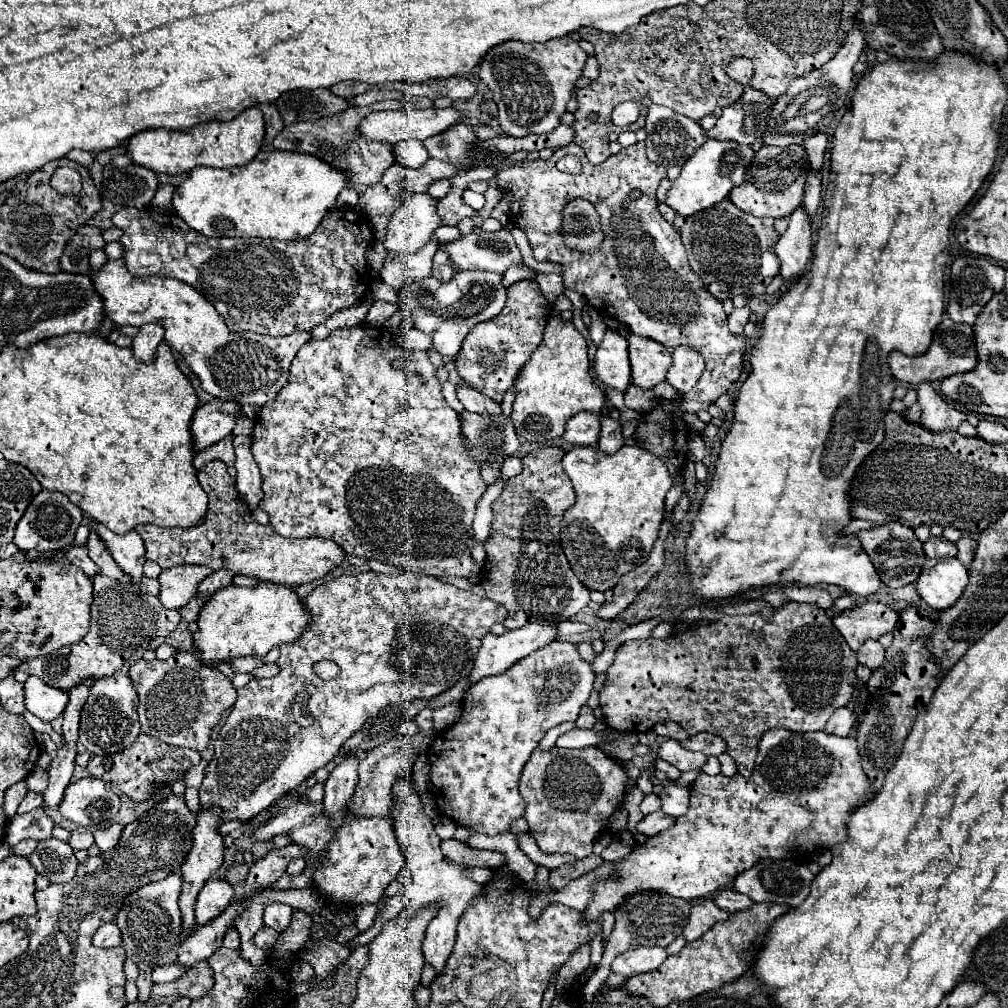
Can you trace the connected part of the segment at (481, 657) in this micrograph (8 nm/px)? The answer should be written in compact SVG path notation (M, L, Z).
M531 622L527 626L521 626L521 628L515 628L515 630L509 630L505 632L503 636L495 636L495 634L487 634L483 636L481 640L481 646L479 646L479 654L475 658L475 664L473 664L473 672L471 672L471 684L485 678L485 676L495 676L495 674L503 674L509 666L513 666L517 660L521 660L523 656L551 644L555 638L557 638L557 630L559 626L557 624L543 624L543 622Z

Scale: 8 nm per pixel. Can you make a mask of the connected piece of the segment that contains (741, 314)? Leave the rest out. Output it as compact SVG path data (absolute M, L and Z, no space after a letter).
M743 306L739 310L733 310L733 314L729 314L729 330L733 334L743 334L745 324L749 322L749 314L751 314L749 306Z

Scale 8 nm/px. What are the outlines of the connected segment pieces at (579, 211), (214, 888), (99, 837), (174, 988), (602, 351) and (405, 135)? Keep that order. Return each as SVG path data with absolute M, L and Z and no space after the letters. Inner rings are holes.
M575 198L567 202L567 206L563 208L561 230L565 244L579 252L599 250L605 240L595 206L583 198Z
M207 880L195 902L195 920L199 926L215 920L235 902L235 890L225 880Z
M113 824L113 826L109 826L109 828L95 830L95 844L99 846L99 850L101 850L101 852L111 850L111 848L119 842L121 830L123 830L123 826L121 826L121 824Z
M203 962L197 964L195 968L187 970L181 978L169 984L153 984L151 996L155 998L165 998L165 996L187 996L187 998L201 998L209 988L213 986L213 972L211 968Z
M607 330L601 346L595 354L597 378L619 392L625 392L631 384L631 368L627 358L627 340Z
M401 108L401 110L391 110L391 112L371 112L369 116L365 116L359 124L359 134L365 140L379 140L379 142L389 142L389 144L397 144L409 138L415 140L425 140L431 138L439 132L445 132L449 126L459 122L459 112L455 112L453 108L445 108L445 110L437 110L437 108L427 108L427 110L409 110L409 108Z

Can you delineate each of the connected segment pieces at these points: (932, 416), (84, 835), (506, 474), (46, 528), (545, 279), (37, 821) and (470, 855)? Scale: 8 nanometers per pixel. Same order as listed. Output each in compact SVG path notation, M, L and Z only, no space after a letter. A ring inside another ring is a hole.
M923 382L917 388L917 402L921 406L921 424L927 430L957 430L959 424L965 420L963 412L953 410L935 390L931 384Z
M71 832L69 844L73 850L87 850L93 846L93 834L91 832Z
M509 456L509 458L503 462L503 466L501 466L501 472L499 472L499 476L497 476L497 482L509 480L509 478L513 478L513 476L519 474L519 472L521 472L521 460L515 458L515 456Z
M43 488L31 500L23 518L15 526L13 544L21 550L33 550L33 548L35 550L63 550L67 548L67 544L73 542L73 536L75 536L77 526L81 524L81 518L83 518L83 512L79 512L79 508L71 504L71 500L65 494Z
M539 274L535 280L537 280L537 284L541 286L543 296L547 298L547 302L549 302L551 308L553 308L555 300L557 300L557 298L563 294L563 290L565 290L563 278L561 278L559 274Z
M37 808L35 812L29 812L29 814L21 814L21 816L17 814L15 818L11 818L7 822L5 842L9 846L15 846L17 842L21 842L25 838L33 838L39 842L53 838L53 820L41 808Z
M455 838L443 840L441 850L447 856L447 860L451 860L455 864L485 866L485 868L499 868L499 866L505 864L505 858L499 852L477 850L477 848L471 848L467 842L459 842Z

